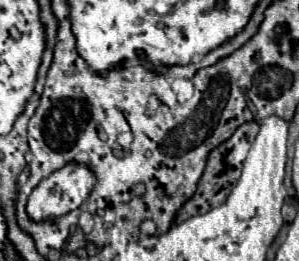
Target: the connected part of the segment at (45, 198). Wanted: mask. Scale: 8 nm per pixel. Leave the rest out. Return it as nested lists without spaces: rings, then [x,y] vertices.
[[[71,162],[53,172],[37,184],[27,202],[27,214],[33,220],[45,220],[51,216],[63,216],[79,208],[91,188],[95,186],[95,174],[81,162]]]

